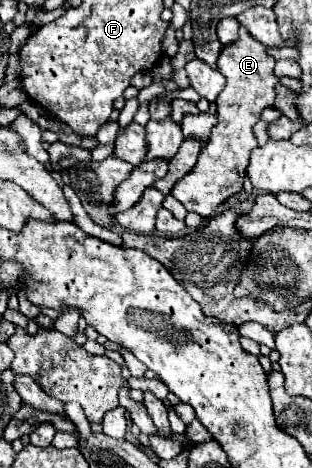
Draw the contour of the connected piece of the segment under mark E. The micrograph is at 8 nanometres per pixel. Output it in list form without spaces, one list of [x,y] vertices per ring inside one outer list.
[[[243,28],[239,30],[239,42],[235,42],[235,46],[223,48],[217,66],[219,72],[227,78],[227,84],[217,98],[219,122],[215,130],[211,130],[209,144],[203,146],[195,170],[183,176],[169,192],[187,208],[187,212],[197,212],[201,218],[211,218],[223,200],[243,188],[249,154],[253,148],[257,148],[253,124],[259,122],[261,112],[267,106],[273,106],[275,86],[279,84],[279,78],[273,74],[275,60],[267,54],[267,46],[257,42]]]

